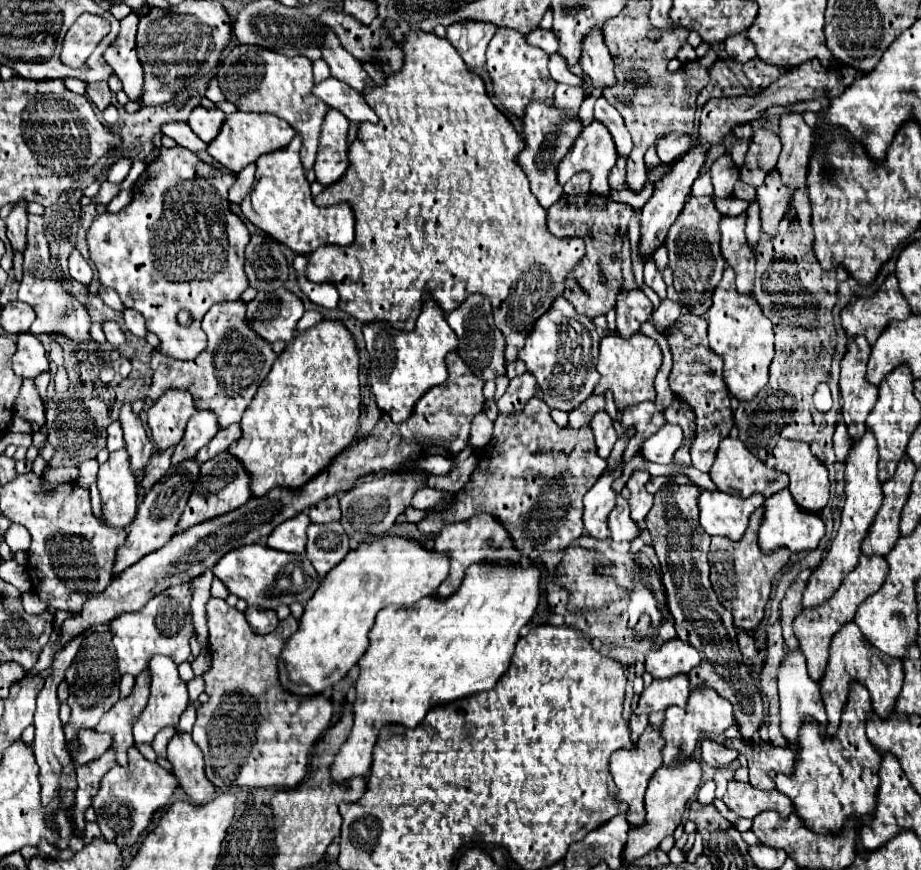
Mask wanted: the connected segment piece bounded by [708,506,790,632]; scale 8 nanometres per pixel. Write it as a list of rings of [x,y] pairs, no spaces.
[[[760,506],[750,516],[750,526],[738,542],[732,542],[730,538],[724,538],[724,536],[712,536],[710,554],[708,554],[712,588],[716,590],[716,596],[720,598],[720,602],[724,602],[724,606],[732,612],[734,624],[746,632],[754,632],[756,626],[760,624],[760,620],[764,618],[764,606],[770,598],[774,574],[790,558],[788,548],[778,548],[778,550],[766,554],[758,546],[758,530],[760,530],[762,518],[764,518],[764,506]]]

